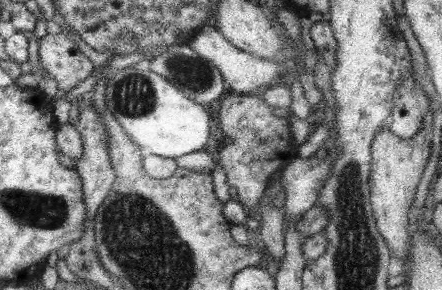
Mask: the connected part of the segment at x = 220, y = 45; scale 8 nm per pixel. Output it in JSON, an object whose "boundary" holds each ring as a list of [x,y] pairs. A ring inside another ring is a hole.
{"boundary":[[[211,27],[200,29],[199,34],[195,35],[188,42],[188,47],[191,48],[196,55],[207,59],[214,67],[222,73],[224,83],[228,83],[228,87],[237,94],[246,94],[255,92],[258,87],[266,87],[270,85],[270,81],[276,75],[284,76],[286,68],[289,65],[287,60],[269,60],[256,58],[256,56],[248,54],[248,52],[240,51],[224,40],[224,37]]]}

